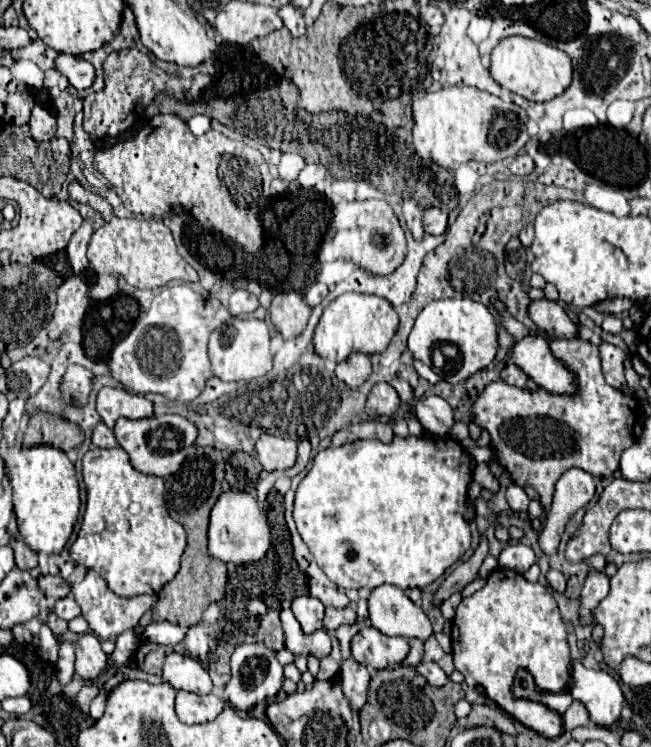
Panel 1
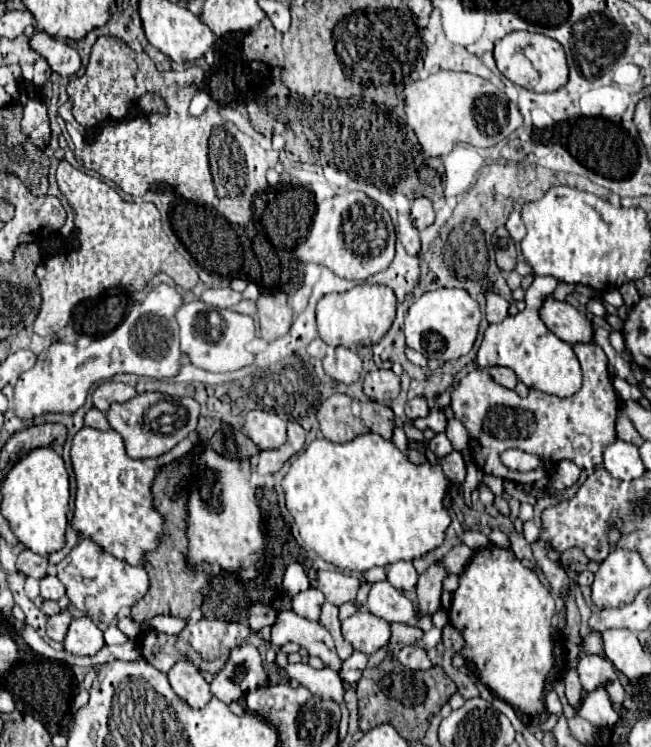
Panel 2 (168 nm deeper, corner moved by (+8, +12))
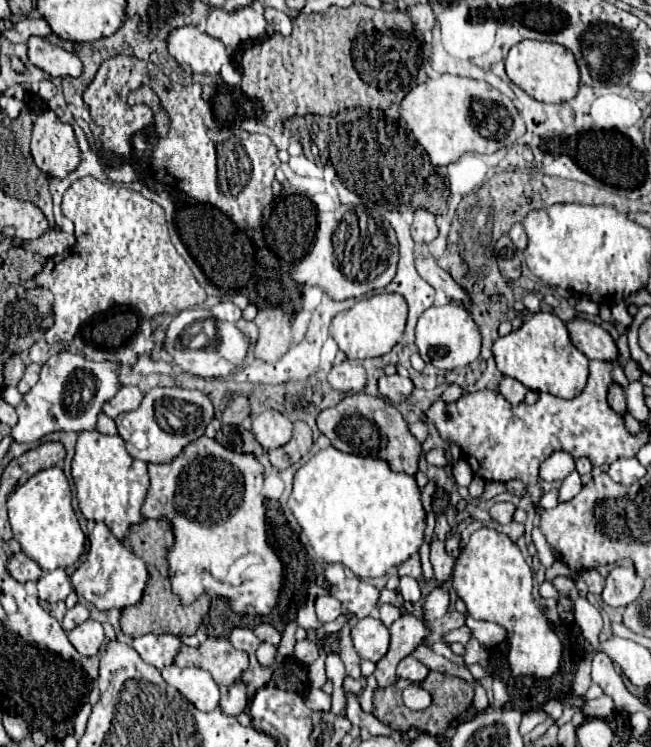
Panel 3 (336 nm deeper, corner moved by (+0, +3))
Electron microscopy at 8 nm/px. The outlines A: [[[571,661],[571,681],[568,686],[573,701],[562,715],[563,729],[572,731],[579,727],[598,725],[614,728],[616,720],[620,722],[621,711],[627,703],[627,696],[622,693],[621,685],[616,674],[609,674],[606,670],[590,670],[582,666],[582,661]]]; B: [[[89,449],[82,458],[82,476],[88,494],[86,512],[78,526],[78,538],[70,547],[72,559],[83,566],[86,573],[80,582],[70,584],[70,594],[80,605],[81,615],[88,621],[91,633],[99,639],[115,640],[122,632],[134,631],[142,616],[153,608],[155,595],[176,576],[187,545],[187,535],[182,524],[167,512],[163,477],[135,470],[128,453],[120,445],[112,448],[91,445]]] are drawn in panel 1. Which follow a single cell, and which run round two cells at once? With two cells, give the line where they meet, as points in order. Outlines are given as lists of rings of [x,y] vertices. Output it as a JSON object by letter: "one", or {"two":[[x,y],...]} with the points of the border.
{"A":{"two":[[573,700],[577,699],[583,704],[593,724]]},"B":{"two":[[86,569],[94,570],[115,593],[122,596],[154,595]]}}

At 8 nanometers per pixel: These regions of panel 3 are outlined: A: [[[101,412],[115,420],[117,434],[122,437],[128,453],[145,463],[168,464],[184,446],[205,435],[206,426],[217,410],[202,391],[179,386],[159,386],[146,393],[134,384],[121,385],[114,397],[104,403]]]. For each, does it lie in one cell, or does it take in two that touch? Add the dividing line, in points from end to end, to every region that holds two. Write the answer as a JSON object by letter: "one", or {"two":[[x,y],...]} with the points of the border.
{"A":{"two":[[145,393],[134,410],[122,412],[115,420]]}}

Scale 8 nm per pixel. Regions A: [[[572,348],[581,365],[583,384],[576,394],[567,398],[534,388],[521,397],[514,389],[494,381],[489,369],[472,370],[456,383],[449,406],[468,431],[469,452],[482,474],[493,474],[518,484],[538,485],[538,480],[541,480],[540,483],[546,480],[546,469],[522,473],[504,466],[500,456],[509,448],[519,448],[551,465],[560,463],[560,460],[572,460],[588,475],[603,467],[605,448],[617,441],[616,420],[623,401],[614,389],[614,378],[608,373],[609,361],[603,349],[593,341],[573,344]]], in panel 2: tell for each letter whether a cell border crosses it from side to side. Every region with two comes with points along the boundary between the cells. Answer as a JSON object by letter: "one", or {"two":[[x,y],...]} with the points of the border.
{"A":"one"}

